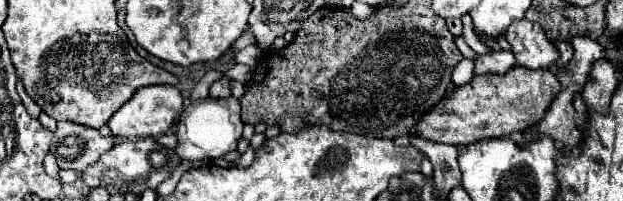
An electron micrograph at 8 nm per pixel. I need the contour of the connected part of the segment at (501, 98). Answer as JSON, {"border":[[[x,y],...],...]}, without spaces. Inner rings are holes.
{"border":[[[517,66],[503,76],[473,76],[469,84],[455,88],[437,106],[433,106],[417,122],[413,136],[453,146],[511,136],[535,126],[543,118],[549,102],[557,96],[557,90],[561,90],[561,84],[551,70],[533,72]]]}

